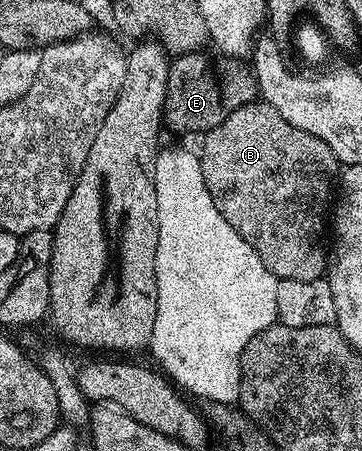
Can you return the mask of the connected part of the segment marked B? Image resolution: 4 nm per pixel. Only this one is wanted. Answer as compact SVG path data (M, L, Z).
M257 100L234 108L218 128L203 135L204 147L198 150L202 176L214 204L222 216L258 252L262 264L277 280L314 280L324 278L330 261L330 250L324 246L324 217L332 198L332 185L338 182L341 163L332 149L318 136L294 128L290 120L282 120L269 102Z

